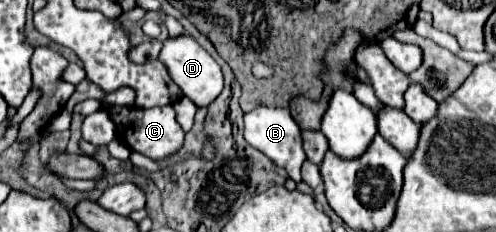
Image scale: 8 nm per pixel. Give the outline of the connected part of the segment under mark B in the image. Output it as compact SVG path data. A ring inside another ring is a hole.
M256 106L252 112L244 114L244 138L250 146L258 148L260 152L264 152L274 164L282 166L288 176L300 184L302 178L300 178L300 166L302 162L306 160L304 156L304 150L302 150L302 136L300 136L300 126L292 120L290 116L290 110L288 108L270 108L270 106Z

